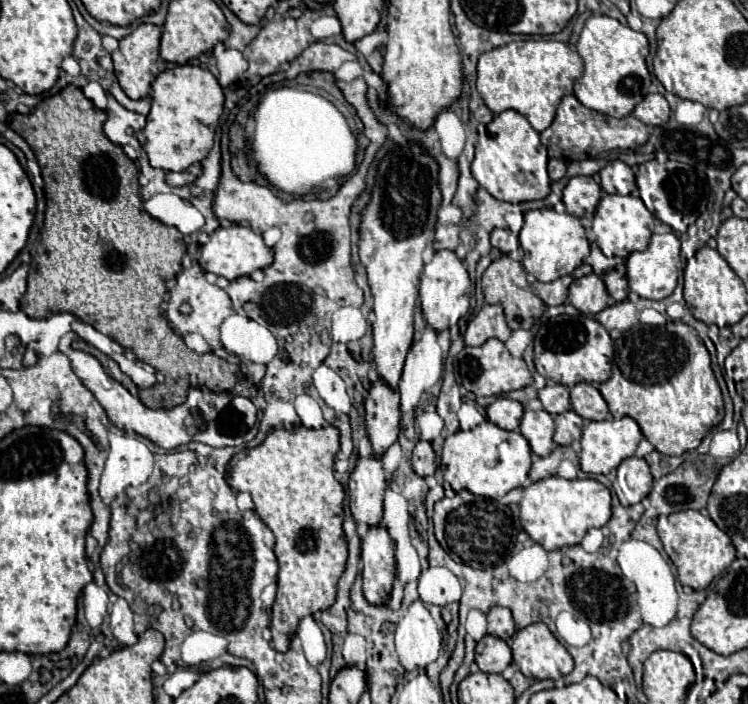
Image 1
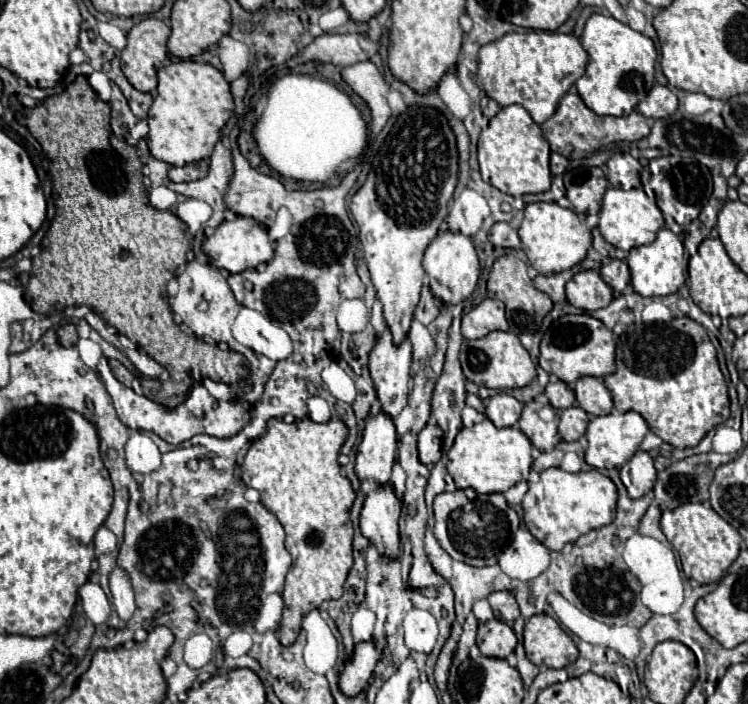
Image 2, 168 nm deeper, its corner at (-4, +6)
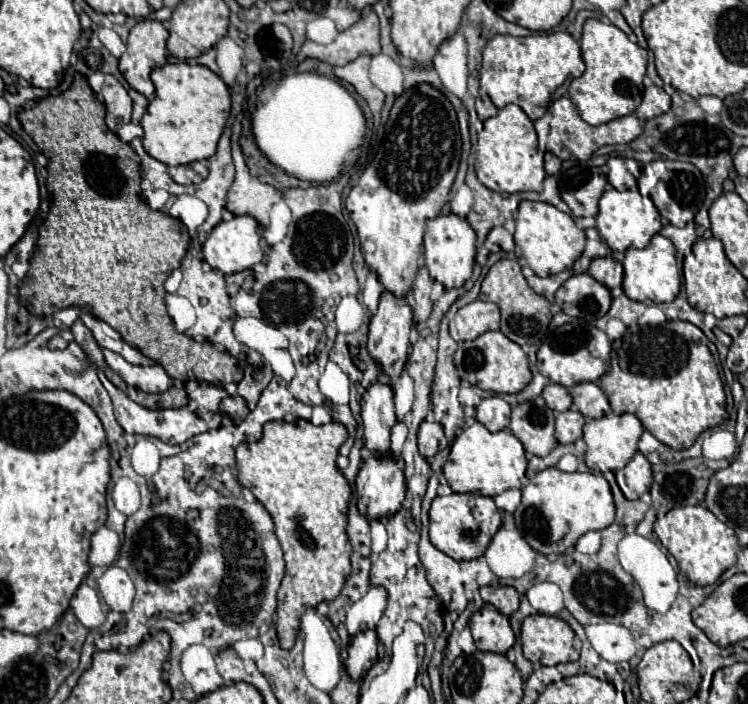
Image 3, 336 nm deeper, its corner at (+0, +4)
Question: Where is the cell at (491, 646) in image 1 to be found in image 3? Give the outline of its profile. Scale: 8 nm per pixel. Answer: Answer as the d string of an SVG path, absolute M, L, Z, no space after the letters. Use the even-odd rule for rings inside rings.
M484 604L482 610L474 612L468 628L472 630L478 650L506 654L506 650L514 644L514 632L508 618L500 614L492 604Z

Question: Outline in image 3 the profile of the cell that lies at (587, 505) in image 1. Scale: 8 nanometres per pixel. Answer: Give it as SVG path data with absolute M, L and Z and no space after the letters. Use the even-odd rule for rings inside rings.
M546 468L522 488L522 502L514 512L514 522L524 540L540 554L564 554L590 530L604 530L614 522L614 498L602 474L562 472Z

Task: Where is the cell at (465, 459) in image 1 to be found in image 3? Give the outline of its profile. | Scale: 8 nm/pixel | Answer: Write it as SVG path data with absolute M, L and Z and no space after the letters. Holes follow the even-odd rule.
M484 424L466 426L452 442L450 456L444 464L444 476L454 492L474 492L480 496L498 496L510 488L522 488L526 472L526 456L522 442L506 430L490 432Z

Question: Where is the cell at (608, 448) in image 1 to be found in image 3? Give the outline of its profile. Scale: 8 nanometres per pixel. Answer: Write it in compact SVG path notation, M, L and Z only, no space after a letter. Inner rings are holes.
M620 414L620 416L604 416L598 420L586 420L584 426L584 442L588 444L586 450L586 466L592 472L608 472L624 468L638 450L638 440L644 432L642 422L634 414Z

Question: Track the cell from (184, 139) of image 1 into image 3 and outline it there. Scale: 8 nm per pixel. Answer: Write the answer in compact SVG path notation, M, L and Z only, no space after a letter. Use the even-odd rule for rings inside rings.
M166 64L162 68L156 68L152 72L152 82L156 86L156 98L148 106L148 114L142 116L142 128L144 128L144 148L154 156L156 160L162 160L166 166L180 166L190 164L196 160L206 160L214 156L218 140L222 136L224 124L230 116L230 92L224 80L214 74L210 68L202 64Z

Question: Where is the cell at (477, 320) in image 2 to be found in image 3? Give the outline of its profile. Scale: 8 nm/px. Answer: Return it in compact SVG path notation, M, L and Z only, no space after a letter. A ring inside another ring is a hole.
M474 300L472 304L462 306L452 320L452 338L456 342L474 340L488 330L498 330L500 312L498 306L484 300Z

